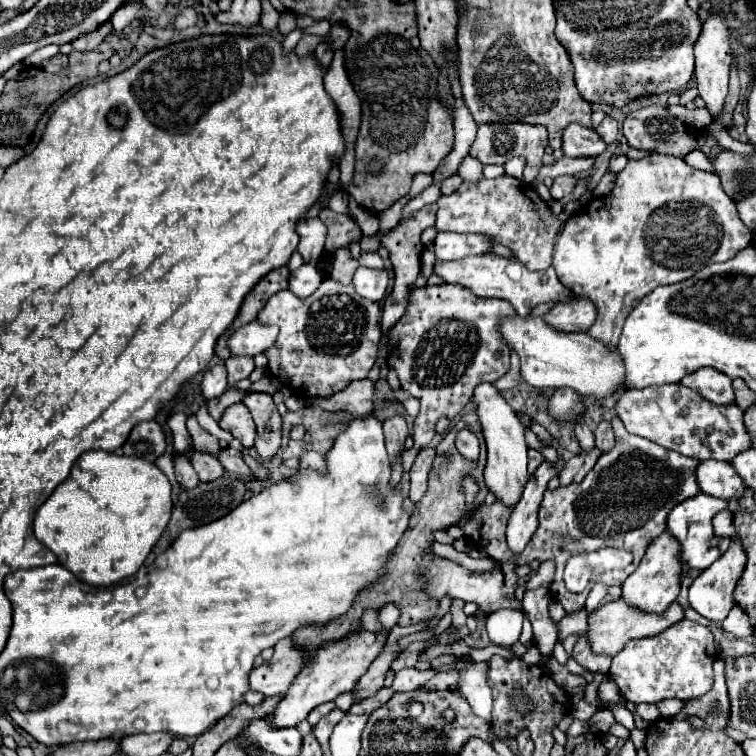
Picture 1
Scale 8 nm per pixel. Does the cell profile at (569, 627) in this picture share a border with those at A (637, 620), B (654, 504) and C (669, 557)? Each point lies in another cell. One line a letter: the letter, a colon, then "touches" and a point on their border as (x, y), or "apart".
A: touches (587, 623)
B: touches (576, 611)
C: apart

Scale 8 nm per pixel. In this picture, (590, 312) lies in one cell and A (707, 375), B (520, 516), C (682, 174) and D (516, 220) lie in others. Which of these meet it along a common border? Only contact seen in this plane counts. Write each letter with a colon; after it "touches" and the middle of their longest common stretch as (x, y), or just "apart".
A: apart
B: apart
C: touches (593, 305)
D: apart

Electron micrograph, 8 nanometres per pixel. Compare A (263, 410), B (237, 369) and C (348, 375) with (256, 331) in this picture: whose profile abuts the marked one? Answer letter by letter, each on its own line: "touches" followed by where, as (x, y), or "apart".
A: apart
B: touches (242, 355)
C: touches (273, 325)

